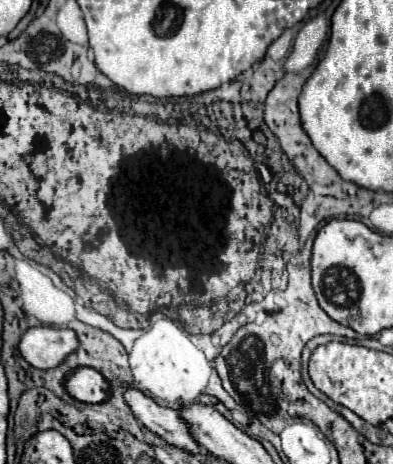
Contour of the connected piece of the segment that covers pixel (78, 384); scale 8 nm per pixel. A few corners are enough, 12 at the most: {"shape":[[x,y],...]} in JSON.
{"shape":[[79,367],[65,383],[83,403],[105,403],[109,381],[91,367]]}

